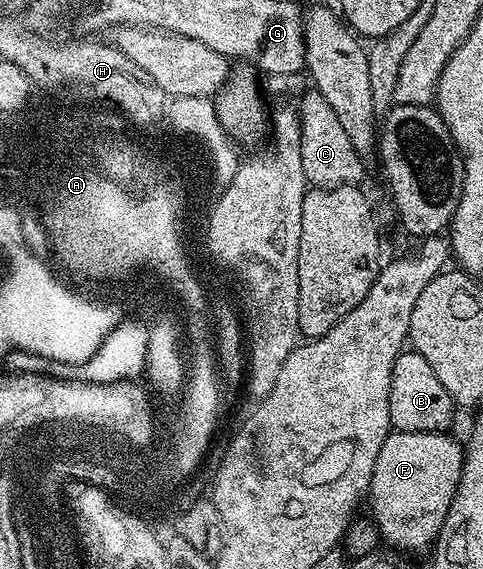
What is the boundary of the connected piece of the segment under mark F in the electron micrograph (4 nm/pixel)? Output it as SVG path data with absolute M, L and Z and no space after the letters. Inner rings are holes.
M393 430L386 441L382 441L382 449L378 449L370 488L370 515L380 531L381 540L385 544L388 542L397 552L427 552L435 544L436 536L446 521L464 464L461 440L450 436L438 431Z

